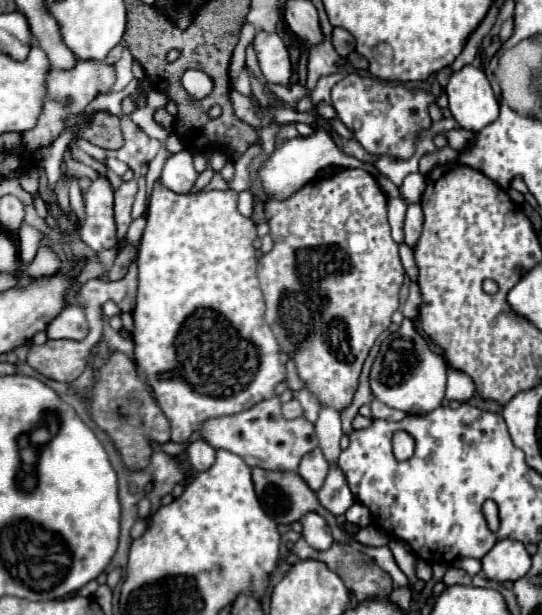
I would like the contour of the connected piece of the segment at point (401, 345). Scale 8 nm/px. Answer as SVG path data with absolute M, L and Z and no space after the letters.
M405 319L395 335L389 335L379 349L379 355L373 361L369 375L373 397L385 403L387 407L405 411L407 415L425 415L437 409L445 399L447 369L443 359L433 353L413 327L411 319Z

